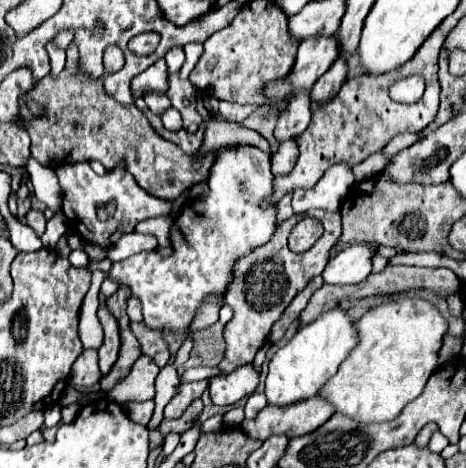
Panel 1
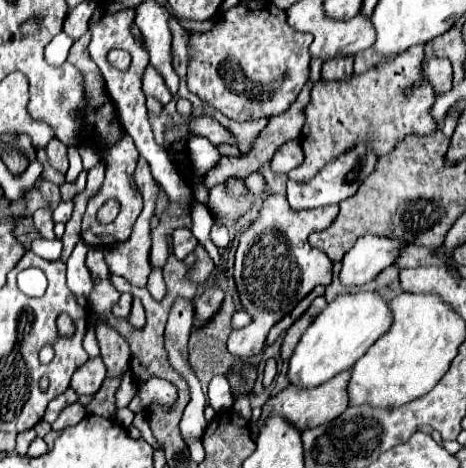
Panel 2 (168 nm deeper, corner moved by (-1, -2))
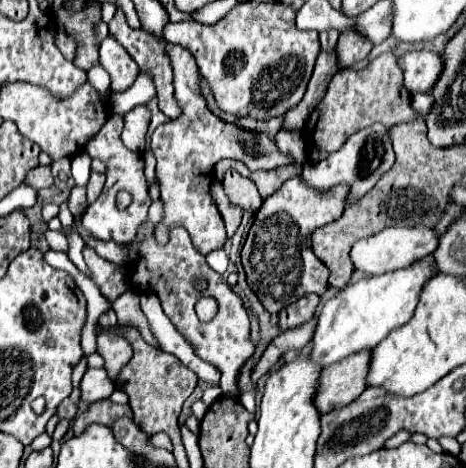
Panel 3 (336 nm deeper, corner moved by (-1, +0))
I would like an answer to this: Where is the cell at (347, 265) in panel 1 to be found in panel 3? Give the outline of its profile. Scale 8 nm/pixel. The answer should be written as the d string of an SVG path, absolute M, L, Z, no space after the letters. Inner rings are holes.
M387 227L377 235L371 235L367 239L359 239L351 247L351 261L357 271L363 271L365 275L379 275L395 269L409 267L409 263L423 259L425 255L433 253L437 249L439 237L433 229L427 227Z

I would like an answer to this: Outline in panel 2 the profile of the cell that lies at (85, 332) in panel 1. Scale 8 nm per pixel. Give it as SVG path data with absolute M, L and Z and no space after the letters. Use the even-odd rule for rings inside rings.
M91 327L87 329L87 335L85 335L85 341L83 341L83 347L85 347L85 351L87 351L89 357L97 357L97 355L99 355L99 345L97 345L97 341L95 341L95 331L93 331Z

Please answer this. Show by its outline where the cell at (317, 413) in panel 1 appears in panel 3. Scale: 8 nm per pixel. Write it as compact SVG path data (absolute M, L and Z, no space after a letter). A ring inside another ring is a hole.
M359 351L321 371L317 393L313 397L313 403L321 415L353 403L363 393L367 361L369 351Z

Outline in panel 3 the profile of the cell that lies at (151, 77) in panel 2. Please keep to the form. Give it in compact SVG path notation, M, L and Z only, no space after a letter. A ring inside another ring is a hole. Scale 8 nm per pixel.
M117 7L117 13L113 17L113 21L109 23L109 33L117 37L117 41L127 49L127 53L137 61L139 69L147 75L153 77L153 83L155 83L155 89L157 89L157 99L159 99L159 109L169 117L169 119L175 119L181 109L173 97L173 69L171 69L171 63L169 63L169 57L165 55L165 49L159 41L153 39L153 35L149 35L147 31L143 29L133 29L129 27L127 19L125 19L125 13L121 7Z

